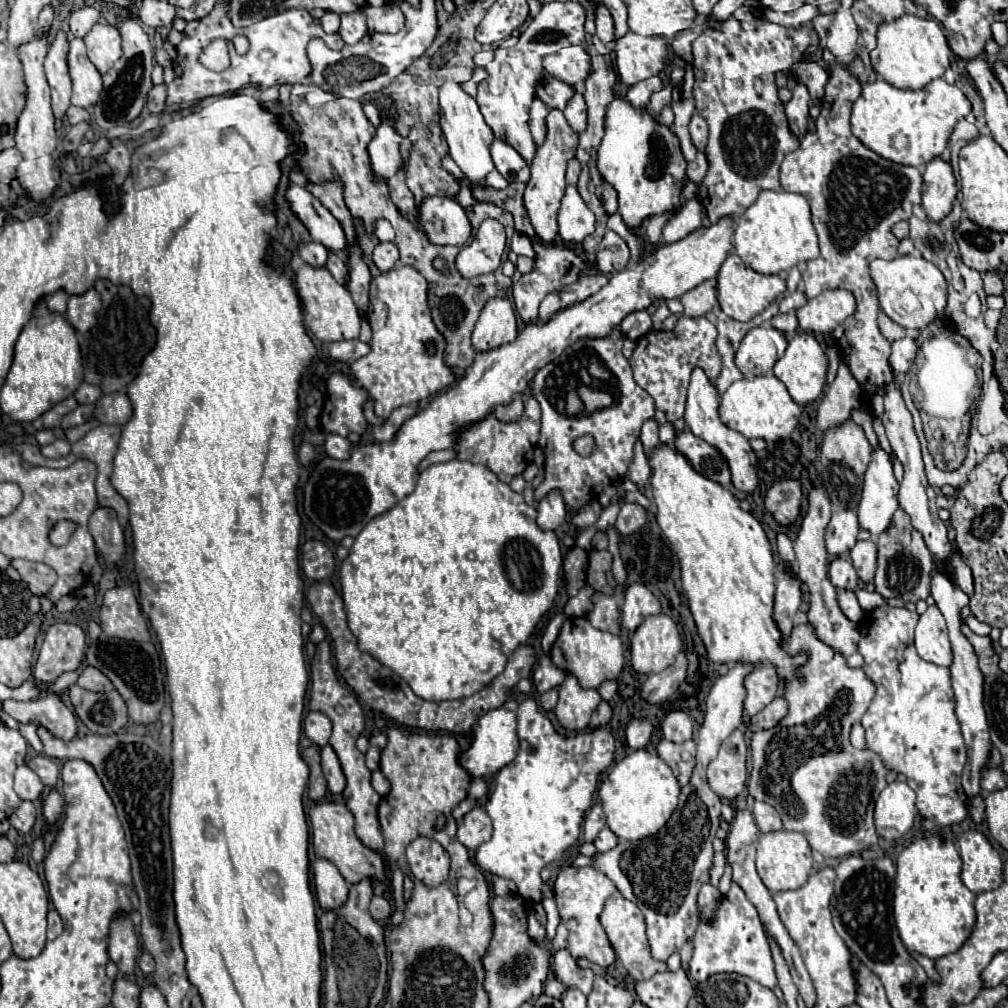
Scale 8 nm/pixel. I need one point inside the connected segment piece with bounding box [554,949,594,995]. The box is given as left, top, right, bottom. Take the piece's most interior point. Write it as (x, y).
(565, 966)

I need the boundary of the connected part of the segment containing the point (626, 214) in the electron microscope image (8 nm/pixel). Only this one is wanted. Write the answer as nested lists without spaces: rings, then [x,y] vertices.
[[[614,97],[606,107],[604,129],[606,133],[598,147],[596,167],[602,179],[618,193],[618,213],[624,225],[628,229],[640,227],[654,215],[678,211],[682,205],[682,187],[686,183],[686,161],[680,151],[680,141],[670,127],[660,125],[646,109],[636,109],[626,99]]]

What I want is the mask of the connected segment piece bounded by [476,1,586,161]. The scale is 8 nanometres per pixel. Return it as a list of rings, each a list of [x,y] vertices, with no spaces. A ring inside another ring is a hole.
[[[552,1],[542,7],[542,11],[532,19],[532,23],[520,33],[518,43],[510,49],[498,47],[494,51],[492,63],[488,63],[484,69],[488,71],[488,77],[478,83],[478,95],[476,103],[486,119],[486,125],[494,131],[496,137],[506,137],[526,161],[532,161],[536,153],[536,145],[532,141],[530,129],[528,129],[528,111],[530,103],[535,99],[535,86],[540,77],[540,69],[544,55],[550,53],[550,47],[568,47],[568,45],[586,45],[584,41],[584,9],[580,3],[574,1]]]

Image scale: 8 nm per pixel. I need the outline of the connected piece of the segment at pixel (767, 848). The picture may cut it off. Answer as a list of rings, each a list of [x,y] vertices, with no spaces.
[[[780,829],[780,831],[760,835],[756,867],[758,867],[758,875],[760,875],[762,883],[768,887],[768,891],[778,893],[778,891],[802,887],[812,873],[814,859],[812,859],[810,845],[802,833],[792,833],[792,831]]]

